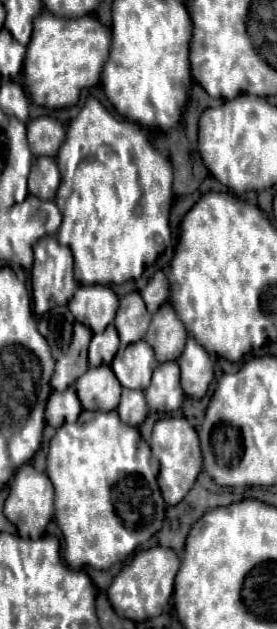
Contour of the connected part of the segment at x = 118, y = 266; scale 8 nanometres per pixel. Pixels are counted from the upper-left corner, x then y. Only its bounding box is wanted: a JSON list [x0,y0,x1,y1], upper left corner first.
[55,97,173,285]

